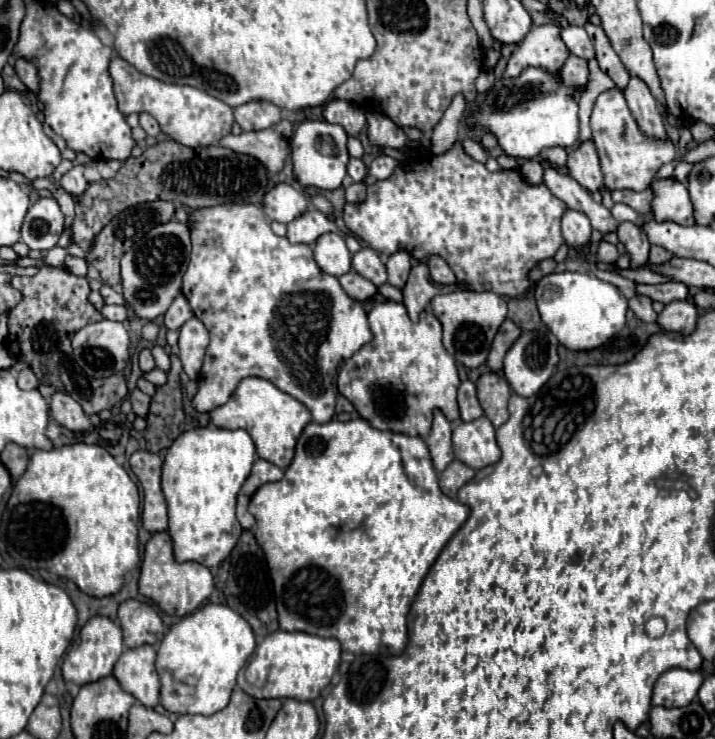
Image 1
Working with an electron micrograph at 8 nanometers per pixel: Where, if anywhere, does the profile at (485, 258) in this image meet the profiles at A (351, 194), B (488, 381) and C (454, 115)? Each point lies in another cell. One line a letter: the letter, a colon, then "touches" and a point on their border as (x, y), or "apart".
A: touches (363, 198)
B: apart
C: touches (443, 152)

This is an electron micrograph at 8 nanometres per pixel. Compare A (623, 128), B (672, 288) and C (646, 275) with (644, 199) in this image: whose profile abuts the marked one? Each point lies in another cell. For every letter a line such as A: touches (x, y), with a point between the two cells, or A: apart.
A: touches (630, 189)
B: apart
C: apart

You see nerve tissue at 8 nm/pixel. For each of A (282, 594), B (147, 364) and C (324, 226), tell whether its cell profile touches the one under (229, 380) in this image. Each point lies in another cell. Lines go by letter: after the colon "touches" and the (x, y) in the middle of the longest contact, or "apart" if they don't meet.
A: touches (323, 422)
B: apart
C: touches (297, 243)

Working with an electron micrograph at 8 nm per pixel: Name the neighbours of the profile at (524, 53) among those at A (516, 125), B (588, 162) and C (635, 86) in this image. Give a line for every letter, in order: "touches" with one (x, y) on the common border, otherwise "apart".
A: touches (539, 67)
B: apart
C: apart

